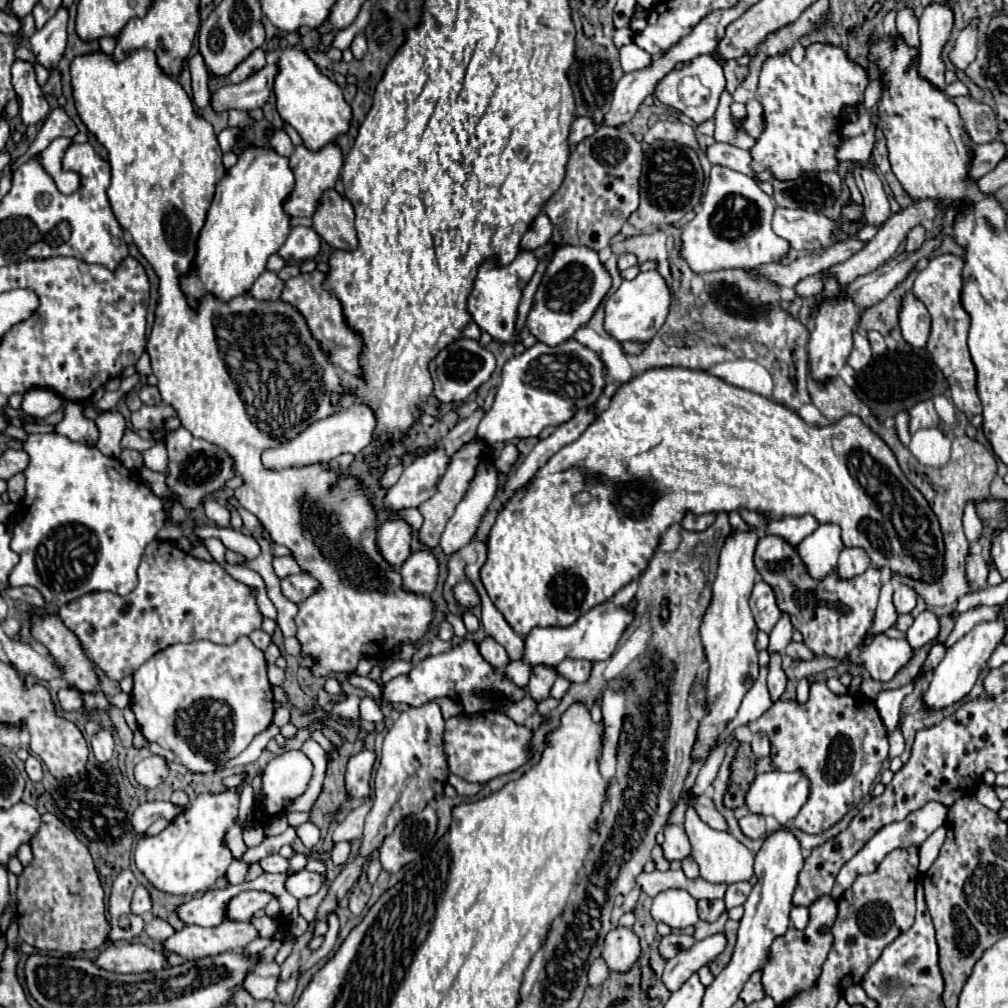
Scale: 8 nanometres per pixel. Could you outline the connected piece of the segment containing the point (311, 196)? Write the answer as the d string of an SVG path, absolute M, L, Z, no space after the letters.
M330 142L330 144L322 146L316 152L308 150L306 146L298 146L294 150L294 154L290 156L290 168L292 168L294 176L296 176L296 188L290 194L284 210L290 216L314 216L322 194L326 190L334 190L334 186L336 186L336 182L340 178L342 164L344 164L344 156L342 156L342 150L340 150L338 142Z

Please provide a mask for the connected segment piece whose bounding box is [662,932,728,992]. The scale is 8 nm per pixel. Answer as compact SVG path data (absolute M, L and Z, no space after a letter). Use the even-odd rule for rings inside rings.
M718 932L714 936L708 936L700 942L696 942L692 948L686 948L684 952L678 952L672 960L666 962L666 970L662 974L662 980L668 990L678 990L694 972L698 972L700 966L712 962L718 954L724 952L728 940L724 932Z

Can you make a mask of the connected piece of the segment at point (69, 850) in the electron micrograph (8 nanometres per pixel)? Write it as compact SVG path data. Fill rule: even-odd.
M44 814L40 830L30 840L32 848L32 862L24 866L22 874L18 876L18 926L20 926L20 940L32 944L36 950L44 952L60 952L60 954L76 954L82 950L96 950L104 946L110 936L110 920L106 918L104 908L104 890L98 880L98 872L94 868L92 856L88 848L76 838L76 834L64 826L54 814Z

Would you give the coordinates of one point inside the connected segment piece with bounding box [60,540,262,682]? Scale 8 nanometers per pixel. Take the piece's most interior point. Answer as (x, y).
(179, 598)

